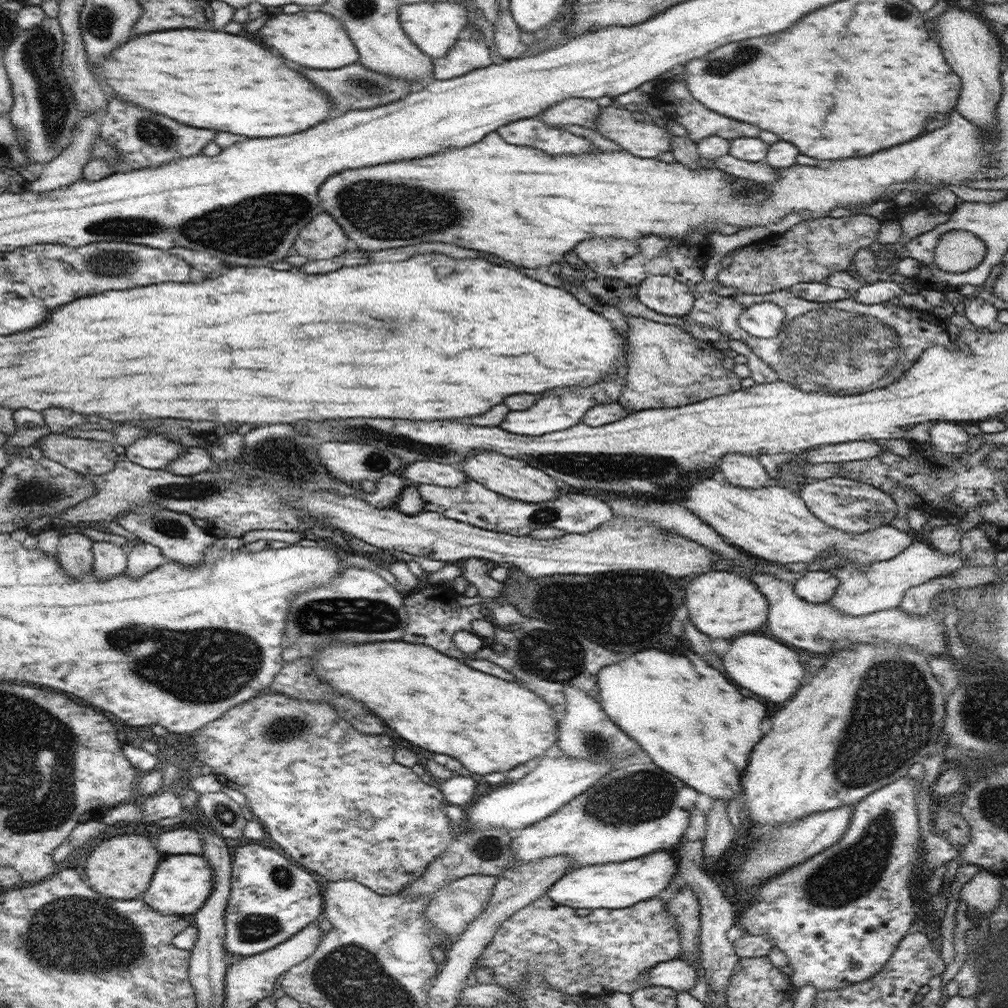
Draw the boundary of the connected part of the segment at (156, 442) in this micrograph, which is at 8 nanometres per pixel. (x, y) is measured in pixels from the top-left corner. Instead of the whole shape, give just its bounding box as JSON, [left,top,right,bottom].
[125,434,184,470]

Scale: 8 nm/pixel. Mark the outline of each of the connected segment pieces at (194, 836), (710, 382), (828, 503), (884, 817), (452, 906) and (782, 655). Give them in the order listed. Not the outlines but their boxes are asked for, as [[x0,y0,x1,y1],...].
[[160,829,204,854],[620,316,740,413],[795,476,898,534],[737,776,922,991],[424,874,496,941],[723,634,809,704]]

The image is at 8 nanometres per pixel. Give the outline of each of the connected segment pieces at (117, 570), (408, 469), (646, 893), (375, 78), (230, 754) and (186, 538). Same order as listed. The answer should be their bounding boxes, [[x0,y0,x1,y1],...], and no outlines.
[[93,541,127,582],[402,460,466,486],[545,851,678,909],[300,62,414,114],[190,690,452,895],[116,504,215,566]]

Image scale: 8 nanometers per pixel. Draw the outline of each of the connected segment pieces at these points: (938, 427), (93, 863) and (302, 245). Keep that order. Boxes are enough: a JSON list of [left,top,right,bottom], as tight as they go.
[[929,421,971,454],[86,836,160,900],[294,214,346,260]]

